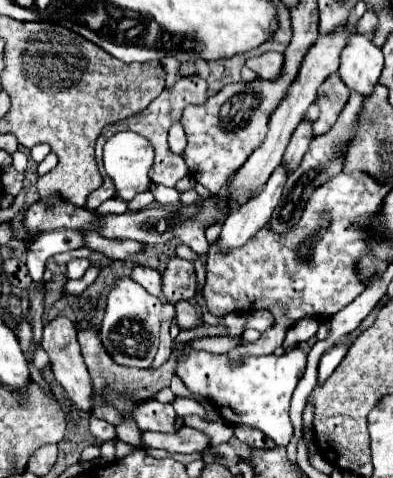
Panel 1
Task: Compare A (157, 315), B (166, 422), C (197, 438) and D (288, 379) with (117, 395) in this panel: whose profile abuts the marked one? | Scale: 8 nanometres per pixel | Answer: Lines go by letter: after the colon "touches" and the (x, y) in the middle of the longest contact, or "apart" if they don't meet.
A: touches (114, 358)
B: touches (130, 411)
C: touches (140, 439)
D: touches (177, 359)

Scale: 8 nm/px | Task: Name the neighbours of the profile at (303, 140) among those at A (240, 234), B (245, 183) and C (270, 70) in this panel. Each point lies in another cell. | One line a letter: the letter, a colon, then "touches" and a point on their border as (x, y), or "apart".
A: touches (286, 167)
B: touches (290, 138)
C: apart

